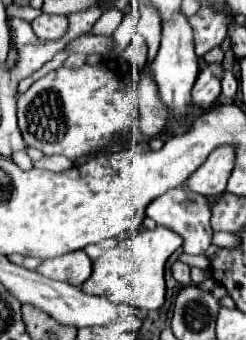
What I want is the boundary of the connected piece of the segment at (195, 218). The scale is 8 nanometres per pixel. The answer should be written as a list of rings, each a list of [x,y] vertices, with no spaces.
[[[172,188],[166,194],[158,196],[154,202],[148,204],[146,216],[152,218],[156,224],[166,224],[170,230],[178,232],[184,238],[184,252],[194,254],[194,256],[204,256],[206,250],[212,244],[212,228],[210,228],[210,202],[206,196],[182,190],[182,188]]]

